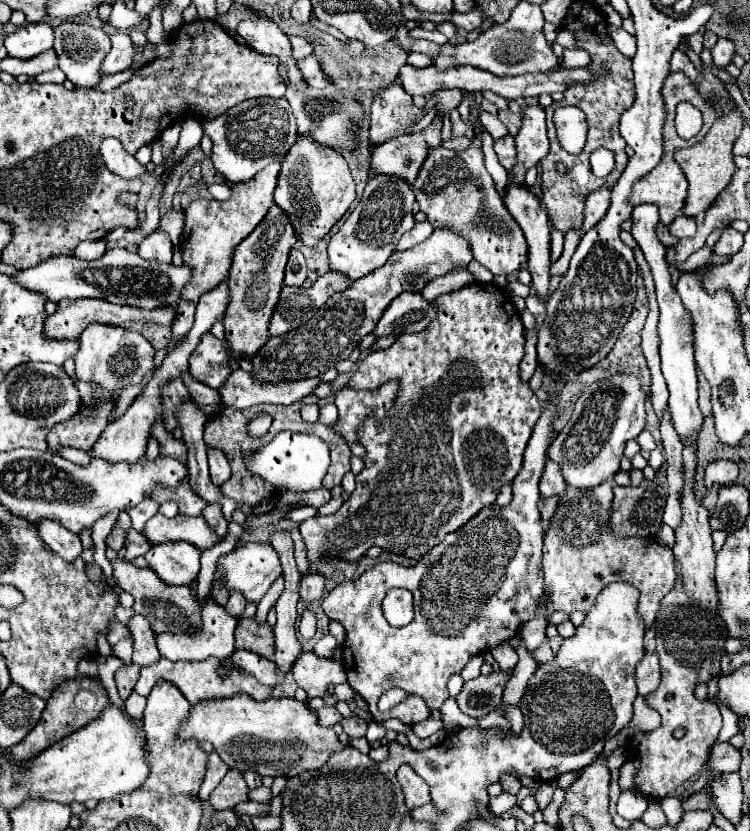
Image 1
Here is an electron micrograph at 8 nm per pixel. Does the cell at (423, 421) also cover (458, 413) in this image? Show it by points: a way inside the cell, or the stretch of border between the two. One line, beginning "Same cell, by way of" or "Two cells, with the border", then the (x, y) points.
Same cell, by way of (443, 422)

